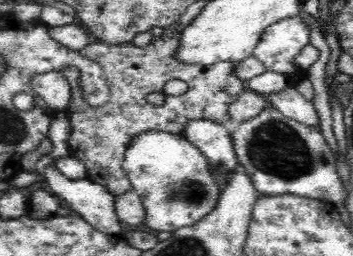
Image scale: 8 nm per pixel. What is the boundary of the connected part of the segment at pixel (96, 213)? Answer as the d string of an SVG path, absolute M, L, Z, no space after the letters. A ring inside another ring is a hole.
M55 156L53 157L53 163L45 167L41 173L43 179L46 179L48 182L51 192L60 200L63 200L67 206L69 205L81 218L85 219L85 222L95 227L98 231L108 235L121 234L121 224L119 223L121 220L116 215L116 196L111 194L105 186L94 183L88 178L79 180L67 178L60 170L54 167L56 158Z

